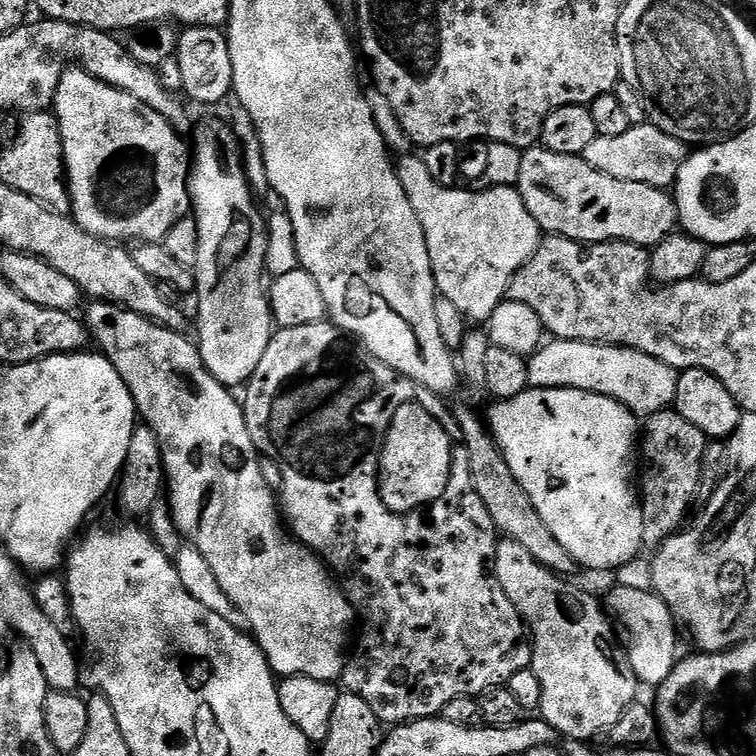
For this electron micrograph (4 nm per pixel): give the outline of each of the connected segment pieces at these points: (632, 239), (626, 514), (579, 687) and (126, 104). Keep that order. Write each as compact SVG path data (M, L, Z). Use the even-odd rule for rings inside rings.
M533 146L524 152L524 157L522 158L522 174L518 174L516 188L522 198L522 202L526 202L526 210L530 210L534 222L538 222L541 233L551 234L553 236L565 236L568 240L578 241L579 244L608 244L611 240L624 240L627 244L636 244L640 248L651 250L655 248L657 244L661 244L661 242L672 235L673 232L677 231L678 228L676 201L665 189L654 188L649 184L626 182L625 180L610 178L606 174L594 170L594 166L587 164L583 156L554 154L550 150L546 150L543 146Z
M529 388L528 391L510 400L493 403L493 408L486 412L486 423L501 454L506 458L510 470L514 470L514 478L530 494L530 502L534 502L534 510L542 514L542 522L566 546L568 553L576 560L577 565L588 568L620 568L628 564L644 548L644 509L638 495L638 418L626 406L622 406L614 398L599 396L593 392L582 392L573 388Z
M507 538L496 545L494 575L506 590L506 598L520 612L532 645L532 673L542 686L542 702L539 715L552 727L553 733L564 735L568 740L591 741L599 732L607 733L622 718L622 714L637 699L638 681L630 666L623 647L616 648L612 639L617 629L609 613L588 592L579 592L565 577L558 576L534 558L530 558L518 542Z
M72 66L58 82L54 115L64 147L70 216L86 234L113 242L160 242L170 226L189 215L190 168L185 153L184 156L180 153L173 125L162 114L138 102L138 98L94 78L83 68Z

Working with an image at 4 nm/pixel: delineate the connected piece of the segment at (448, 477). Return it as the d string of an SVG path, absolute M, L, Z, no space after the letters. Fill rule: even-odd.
M404 403L395 411L394 418L384 437L384 445L380 451L380 471L377 472L379 494L383 504L390 511L400 515L419 511L441 501L451 487L452 473L452 442L447 427L437 422L424 407L414 403Z

